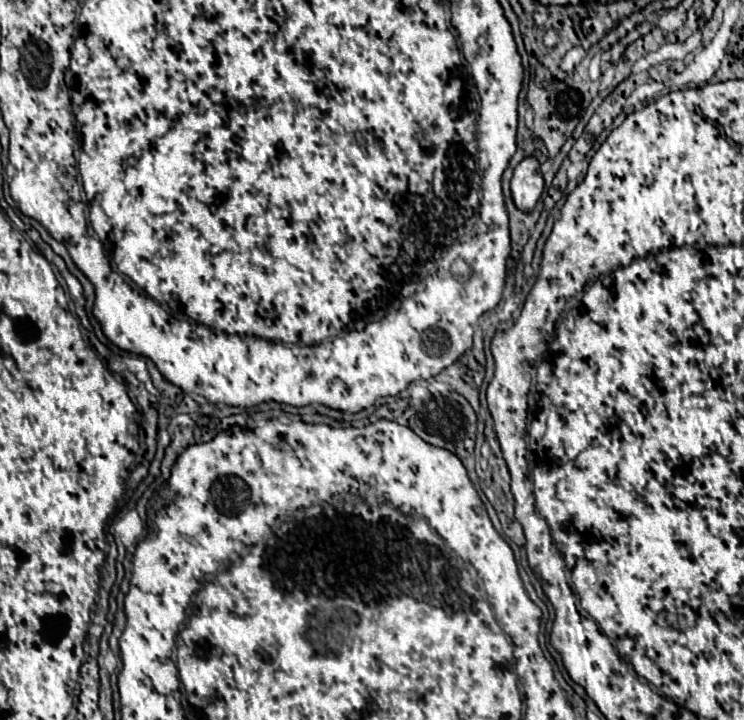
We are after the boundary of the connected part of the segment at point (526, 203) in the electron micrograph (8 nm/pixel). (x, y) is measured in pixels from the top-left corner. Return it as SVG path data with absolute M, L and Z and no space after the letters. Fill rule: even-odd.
M526 156L516 168L512 178L512 198L516 208L530 212L544 190L544 178L540 172L540 162L534 156Z

